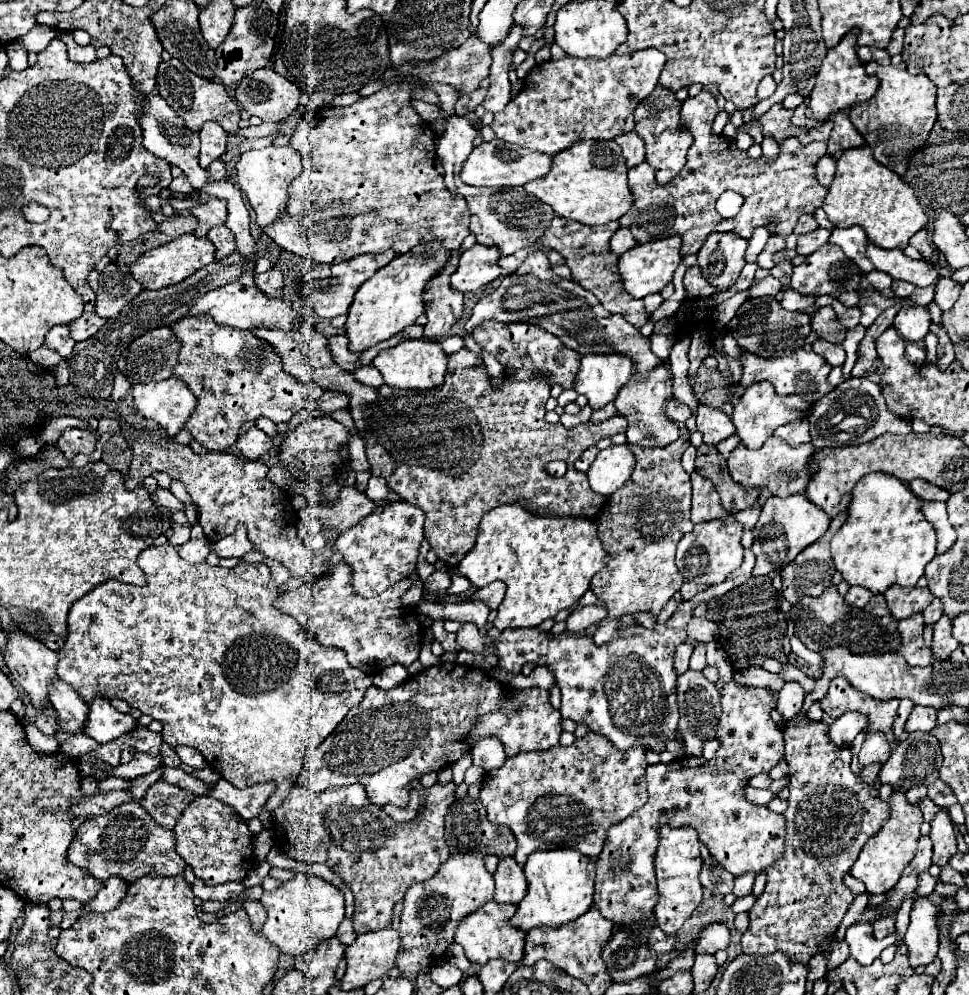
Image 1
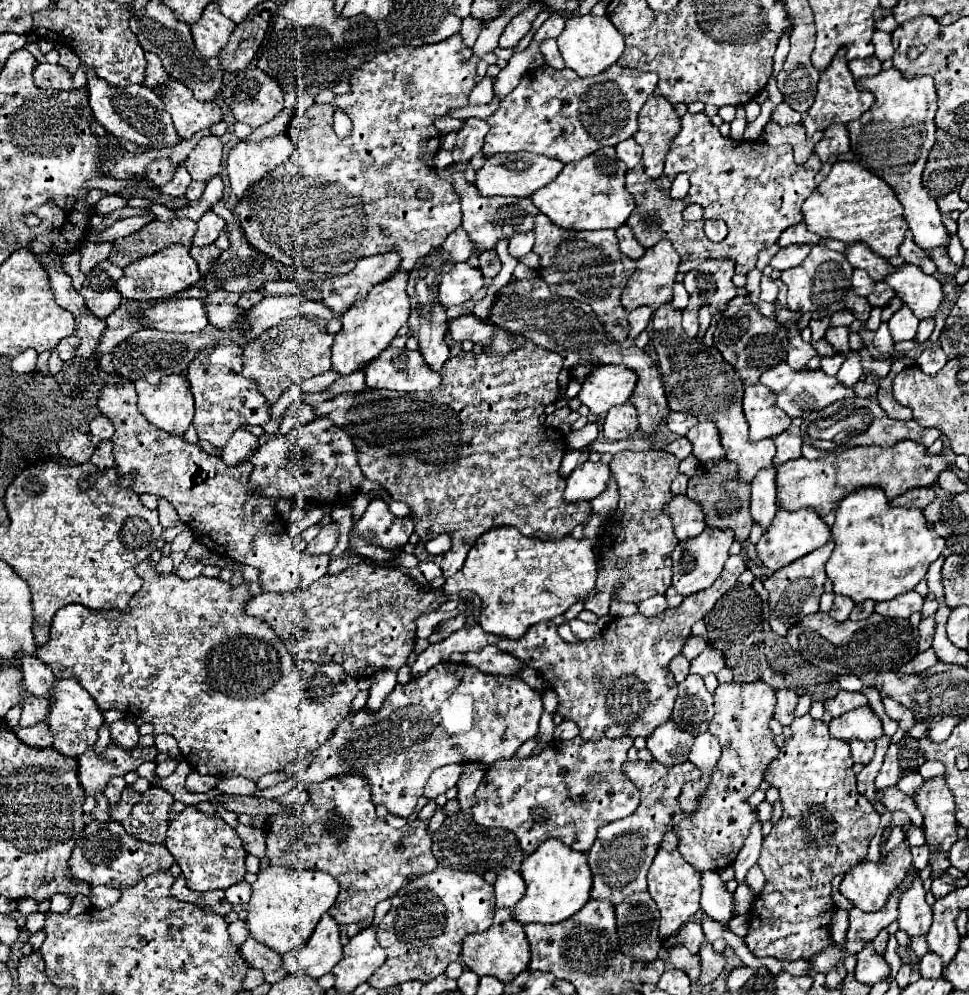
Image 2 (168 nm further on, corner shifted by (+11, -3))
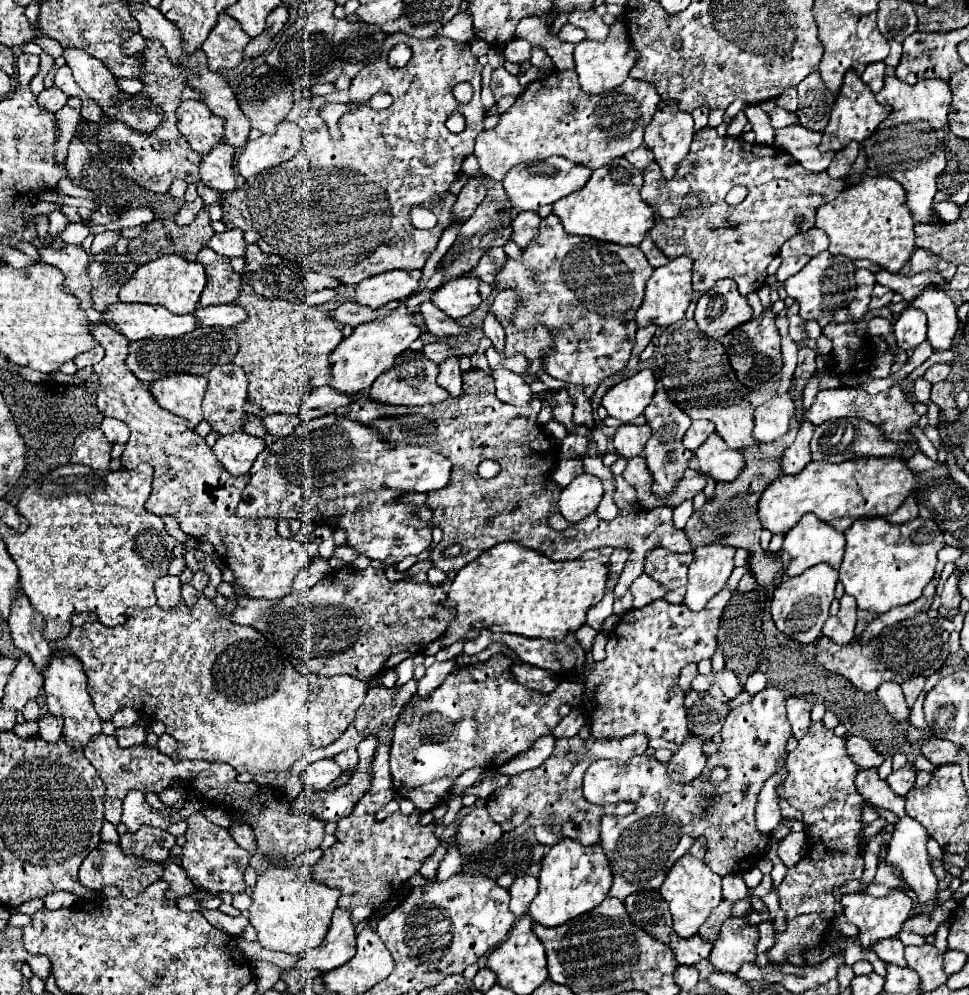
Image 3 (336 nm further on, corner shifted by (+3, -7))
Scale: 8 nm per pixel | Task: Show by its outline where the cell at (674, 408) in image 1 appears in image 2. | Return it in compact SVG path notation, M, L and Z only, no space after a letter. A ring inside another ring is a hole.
M670 413L666 419L666 425L672 433L676 433L678 437L684 437L694 425L698 423L698 419L690 413Z

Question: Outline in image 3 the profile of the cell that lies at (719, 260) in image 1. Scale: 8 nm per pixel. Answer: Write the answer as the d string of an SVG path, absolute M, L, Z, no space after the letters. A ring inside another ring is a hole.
M718 279L712 291L702 293L694 313L698 329L714 339L724 337L730 329L748 319L752 319L752 307L748 299L738 293L732 279Z

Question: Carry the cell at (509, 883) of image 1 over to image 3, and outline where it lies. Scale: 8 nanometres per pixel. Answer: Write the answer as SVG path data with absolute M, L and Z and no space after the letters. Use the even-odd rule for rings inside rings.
M524 875L518 877L512 885L510 885L510 911L520 917L522 913L528 911L528 905L532 903L532 899L538 895L538 879L532 875Z

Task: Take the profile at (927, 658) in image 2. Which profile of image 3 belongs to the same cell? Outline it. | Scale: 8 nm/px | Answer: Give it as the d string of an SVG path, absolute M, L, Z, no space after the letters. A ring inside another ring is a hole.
M924 675L912 677L912 679L908 679L908 681L902 683L902 691L904 691L904 697L906 697L908 707L914 705L914 701L916 701L916 697L922 693L924 685L926 685L926 677L924 677Z

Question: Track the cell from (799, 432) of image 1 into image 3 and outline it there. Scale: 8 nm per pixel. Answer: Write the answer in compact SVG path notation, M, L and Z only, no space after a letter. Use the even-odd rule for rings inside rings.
M804 421L802 427L800 427L800 431L798 431L796 441L784 451L782 471L786 475L800 473L810 463L810 439L812 439L812 431L814 431L814 425L808 423L808 421Z

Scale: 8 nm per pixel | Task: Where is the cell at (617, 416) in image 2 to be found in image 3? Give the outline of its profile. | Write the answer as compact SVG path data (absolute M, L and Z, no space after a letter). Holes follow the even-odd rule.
M628 423L628 425L622 425L622 427L616 429L612 441L614 441L616 451L622 457L630 459L630 457L636 457L636 455L642 453L644 443L648 441L648 437L650 437L648 423L646 425L632 425L632 423Z

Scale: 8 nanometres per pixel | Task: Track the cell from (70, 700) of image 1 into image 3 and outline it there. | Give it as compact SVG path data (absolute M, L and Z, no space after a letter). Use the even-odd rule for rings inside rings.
M22 591L16 597L16 603L12 605L8 625L12 631L14 645L28 653L36 669L42 671L44 667L48 667L52 659L52 645L42 637L42 619L38 611L32 609L28 597L24 597Z

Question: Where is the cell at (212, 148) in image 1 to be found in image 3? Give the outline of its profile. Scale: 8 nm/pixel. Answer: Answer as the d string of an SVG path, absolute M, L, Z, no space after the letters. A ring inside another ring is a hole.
M218 143L200 163L200 181L220 193L236 189L236 179L232 171L234 147L228 143Z

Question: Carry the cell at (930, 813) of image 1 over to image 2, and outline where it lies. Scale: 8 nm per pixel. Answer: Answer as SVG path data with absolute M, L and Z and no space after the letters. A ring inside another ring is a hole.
M888 787L888 789L884 791L882 803L884 803L884 807L886 807L888 811L906 811L916 827L922 825L922 815L920 815L920 811L916 811L916 805L912 803L912 799L910 799L908 795L904 795L900 789Z

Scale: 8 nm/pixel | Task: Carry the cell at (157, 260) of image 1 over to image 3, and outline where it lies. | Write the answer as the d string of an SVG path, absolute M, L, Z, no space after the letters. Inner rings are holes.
M166 255L146 265L140 265L130 281L120 291L124 303L158 303L176 315L192 313L200 301L200 293L206 285L204 267L198 261L186 261L180 255Z

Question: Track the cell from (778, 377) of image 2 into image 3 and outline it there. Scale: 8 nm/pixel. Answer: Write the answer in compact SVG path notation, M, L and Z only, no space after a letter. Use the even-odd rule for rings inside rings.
M894 385L892 389L878 393L878 395L870 395L864 389L850 389L850 387L836 387L836 389L824 389L818 391L814 403L806 409L804 413L806 421L810 421L812 425L820 425L828 419L838 419L838 417L858 417L858 419L868 419L870 423L876 423L884 435L888 439L894 441L914 441L906 431L918 423L920 415L914 413L912 409L912 401L908 397L908 391L900 389L898 385Z

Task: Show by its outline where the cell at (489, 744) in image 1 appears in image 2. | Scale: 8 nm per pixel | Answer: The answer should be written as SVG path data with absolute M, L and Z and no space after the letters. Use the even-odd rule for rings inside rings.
M466 763L464 765L464 775L460 777L458 781L458 803L460 803L460 811L466 813L472 809L472 805L476 803L476 789L480 785L484 777L484 767L482 765L476 765L476 763Z

